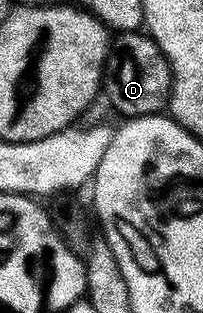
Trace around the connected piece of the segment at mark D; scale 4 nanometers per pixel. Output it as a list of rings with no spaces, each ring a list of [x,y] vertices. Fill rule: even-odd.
[[[134,30],[115,36],[114,42],[111,44],[108,52],[108,60],[104,62],[102,95],[103,98],[108,98],[109,105],[124,119],[137,119],[138,117],[146,117],[147,115],[158,115],[171,104],[172,67],[162,53],[162,49],[151,35]]]

